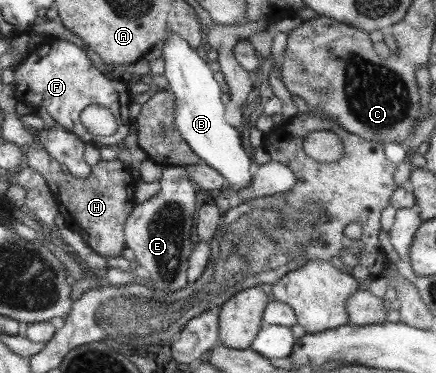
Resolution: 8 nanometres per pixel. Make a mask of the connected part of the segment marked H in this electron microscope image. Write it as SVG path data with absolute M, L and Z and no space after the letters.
M34 140L28 145L23 156L26 164L43 177L50 193L54 197L59 215L64 219L64 226L78 233L87 245L101 257L117 257L125 248L125 221L135 203L133 189L135 181L118 159L105 161L99 159L91 166L91 173L83 179L73 177L60 171L58 161L52 158L47 150Z

